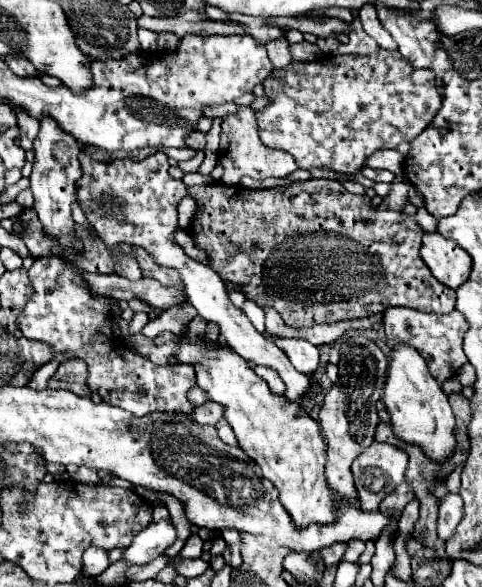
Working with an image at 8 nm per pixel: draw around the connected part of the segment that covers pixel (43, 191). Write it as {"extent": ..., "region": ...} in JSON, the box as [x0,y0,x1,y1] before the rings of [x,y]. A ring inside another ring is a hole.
{"extent":[31,118,83,250],"region":[[[51,118],[41,120],[41,130],[35,140],[35,164],[33,164],[33,172],[31,172],[31,192],[35,198],[33,210],[37,212],[43,228],[49,236],[57,238],[63,246],[75,248],[75,250],[83,248],[75,236],[75,230],[73,230],[75,222],[71,218],[71,204],[77,200],[75,182],[77,182],[77,178],[81,178],[81,166],[77,160],[79,150],[81,148],[77,144],[77,140],[73,140],[73,136],[61,132],[55,120],[51,120]]]}

